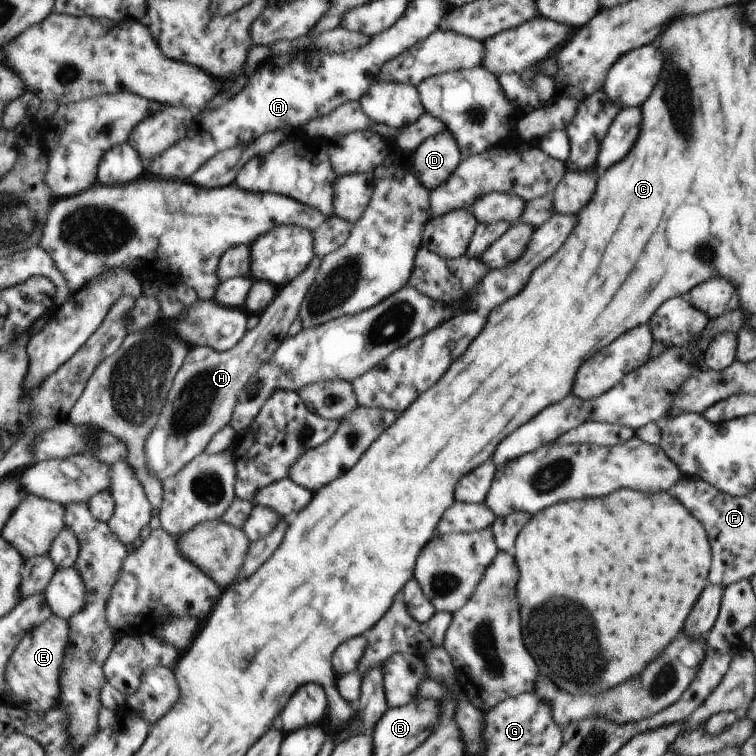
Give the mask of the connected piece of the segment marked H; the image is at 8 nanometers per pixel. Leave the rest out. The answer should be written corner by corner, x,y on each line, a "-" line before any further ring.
315,256
313,261
299,276
293,281
289,281
287,285
277,289
273,300
258,315
255,328
246,330
245,336
242,336
239,342
233,345
232,349
218,351
213,347
206,346
193,346
191,348
184,365
181,367
180,372
177,373
172,392
168,396
167,405
161,411
160,421
157,423
156,429
149,435
146,445
150,471
162,478
162,481
175,476
194,458
202,455
207,450
208,444
216,441
216,436
220,430
231,424
239,393
247,382
251,380
252,374
255,374
257,369
276,352
276,348
281,344
281,340
287,337
287,328
297,318
301,301
304,300
305,293
308,292
308,288
316,277
316,270
320,268
320,260
321,258

